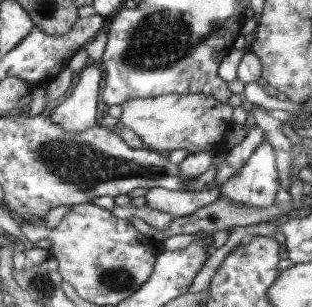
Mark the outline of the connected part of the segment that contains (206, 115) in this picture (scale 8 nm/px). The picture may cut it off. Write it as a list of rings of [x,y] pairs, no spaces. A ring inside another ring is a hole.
[[[185,94],[185,95],[161,95],[153,98],[132,98],[125,103],[121,103],[122,113],[119,116],[119,127],[128,128],[137,133],[149,149],[154,151],[161,150],[181,150],[187,149],[191,153],[201,152],[201,150],[213,150],[213,146],[222,146],[225,148],[225,132],[231,130],[234,125],[231,122],[233,108],[224,101],[219,101],[215,97],[203,94]]]

